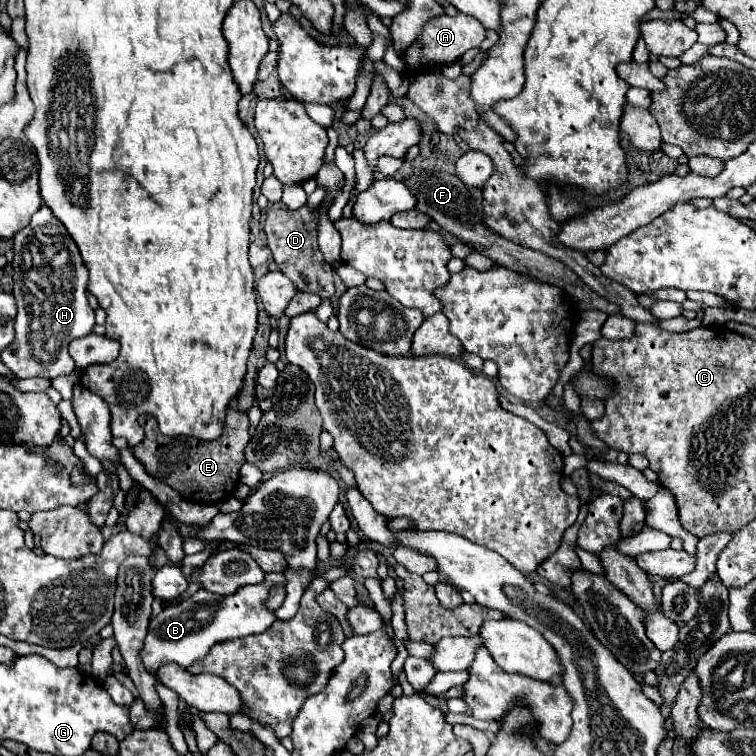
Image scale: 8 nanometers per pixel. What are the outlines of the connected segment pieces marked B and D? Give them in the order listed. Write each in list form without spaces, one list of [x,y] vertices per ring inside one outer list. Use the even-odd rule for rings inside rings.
[[[268,573],[262,583],[244,585],[236,589],[232,595],[218,595],[208,589],[200,589],[190,599],[164,607],[148,627],[148,635],[144,639],[144,647],[140,651],[142,663],[148,673],[156,675],[156,671],[164,663],[176,663],[188,669],[194,661],[200,661],[208,655],[212,645],[226,639],[242,639],[248,635],[258,635],[270,629],[276,621],[276,613],[268,609],[264,603],[270,595],[270,589],[276,585],[286,585],[284,573]]]
[[[272,207],[266,213],[264,233],[266,233],[266,245],[272,251],[272,259],[278,263],[280,271],[292,283],[296,283],[298,291],[316,293],[322,299],[330,299],[334,295],[334,269],[330,263],[324,261],[318,249],[314,211],[308,211],[306,207],[300,207],[296,211],[284,207]]]

